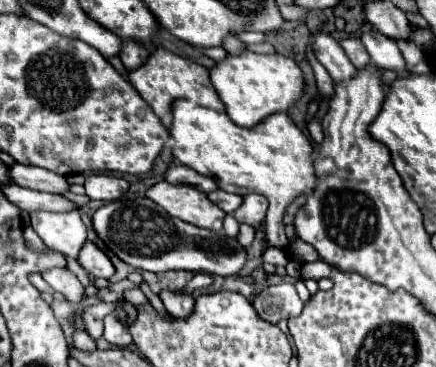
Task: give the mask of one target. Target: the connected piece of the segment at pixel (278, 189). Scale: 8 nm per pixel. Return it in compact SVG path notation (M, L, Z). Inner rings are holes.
M176 101L174 103L174 139L170 141L174 159L180 161L186 167L192 167L194 171L212 177L222 191L236 193L236 195L248 195L248 193L260 193L268 199L270 209L266 217L266 241L272 247L286 245L286 233L284 233L284 209L300 195L312 193L316 189L316 169L314 169L314 145L310 139L302 133L302 129L294 123L294 119L286 113L274 113L260 125L252 129L244 129L236 125L226 113L212 111L206 107L192 105L188 101Z

